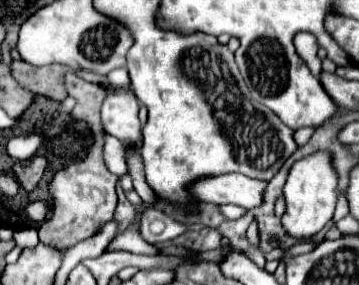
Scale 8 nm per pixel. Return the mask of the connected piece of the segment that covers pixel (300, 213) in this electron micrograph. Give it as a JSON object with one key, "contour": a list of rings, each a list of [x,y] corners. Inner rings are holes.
{"contour":[[[317,151],[297,161],[289,171],[283,195],[287,203],[287,209],[281,217],[283,229],[295,239],[307,239],[319,233],[331,221],[337,203],[337,173],[331,165],[331,155],[325,151]]]}

